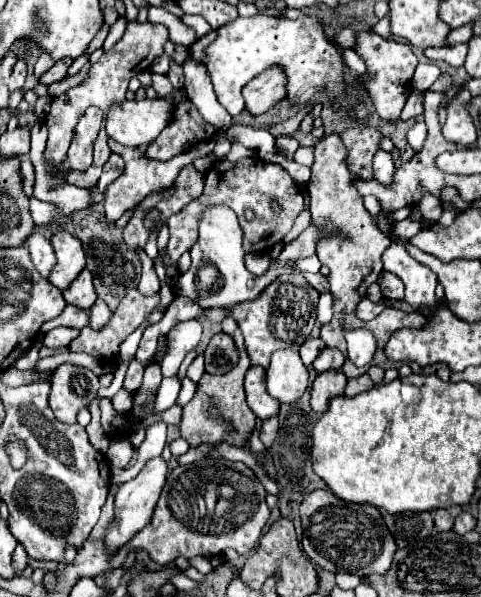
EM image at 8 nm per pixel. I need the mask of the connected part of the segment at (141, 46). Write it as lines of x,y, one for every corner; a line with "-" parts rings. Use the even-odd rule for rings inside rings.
138,19
130,21
126,31
124,31
124,35
114,43
112,49
104,51
100,61
90,67
90,71
86,73
82,83
72,87
72,89
68,89
68,91
64,91
62,95
54,97
50,115
46,117
46,125
48,125
50,135
48,135
48,145
46,145
44,157
52,159
56,163
62,163
66,159
66,151
70,147
70,141
72,141
72,135
74,135
74,127
76,127
78,119
84,115
84,111
90,105
96,105
104,113
108,113
108,107
112,103
124,101
130,77
138,75
140,67
148,67
152,63
152,57
160,57
162,55
162,45
166,41
168,41
168,29
164,25
154,25
150,21
140,23

